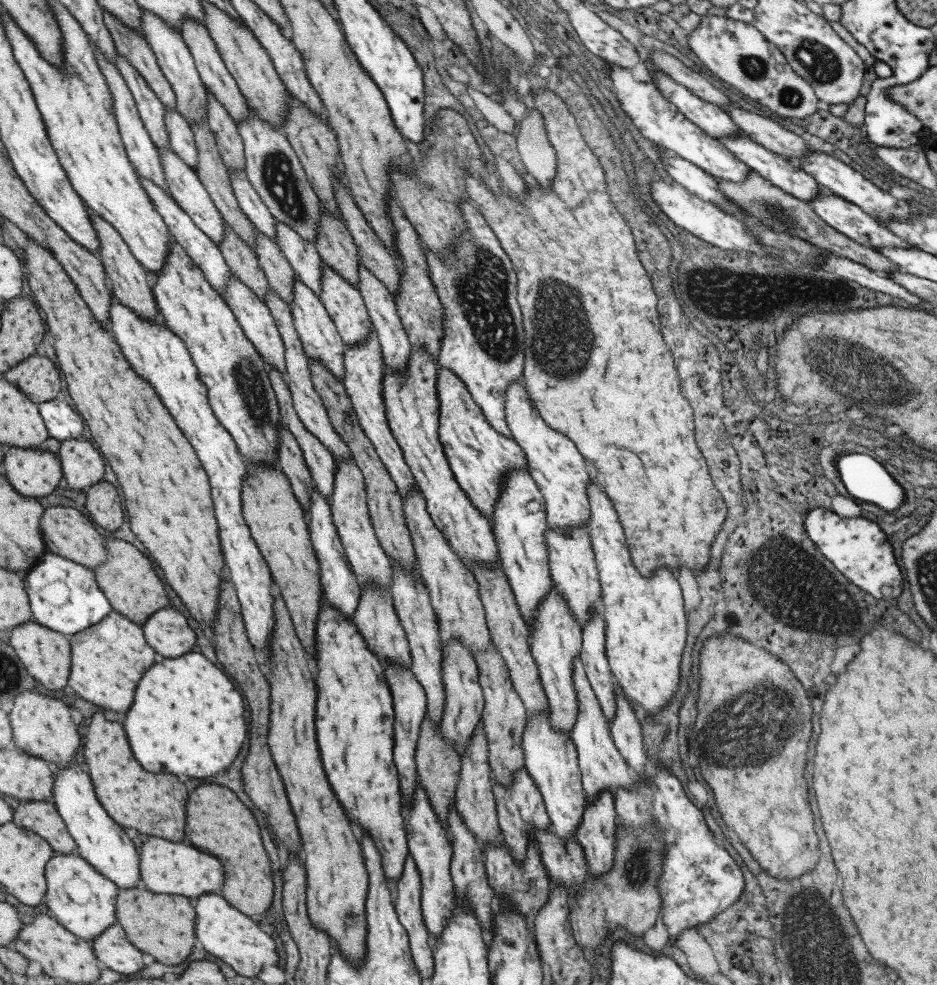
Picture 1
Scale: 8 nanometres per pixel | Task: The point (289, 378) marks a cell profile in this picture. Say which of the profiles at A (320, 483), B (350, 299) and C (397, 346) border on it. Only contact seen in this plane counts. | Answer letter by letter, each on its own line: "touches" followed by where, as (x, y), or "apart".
A: touches (302, 422)
B: apart
C: apart

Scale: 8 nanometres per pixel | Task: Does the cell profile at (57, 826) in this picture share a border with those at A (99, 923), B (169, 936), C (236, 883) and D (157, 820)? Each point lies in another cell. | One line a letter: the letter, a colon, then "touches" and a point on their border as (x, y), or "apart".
A: touches (64, 853)
B: apart
C: apart
D: apart

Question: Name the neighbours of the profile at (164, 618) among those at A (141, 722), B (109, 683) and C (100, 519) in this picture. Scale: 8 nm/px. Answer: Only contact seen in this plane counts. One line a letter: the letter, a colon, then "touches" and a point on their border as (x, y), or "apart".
A: touches (179, 655)
B: touches (145, 641)
C: apart

